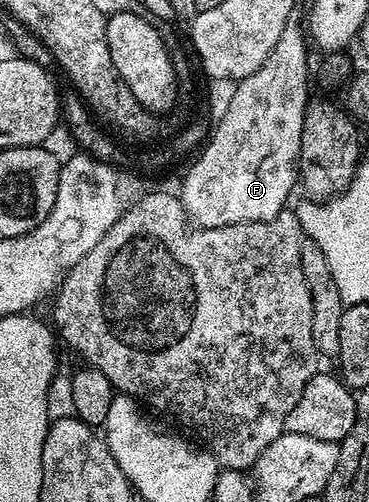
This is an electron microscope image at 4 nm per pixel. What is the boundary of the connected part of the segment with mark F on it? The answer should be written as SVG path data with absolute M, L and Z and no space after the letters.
M294 17L283 25L283 34L275 41L275 49L267 55L267 61L247 78L240 80L221 115L212 128L207 142L200 148L197 160L189 167L181 183L179 198L188 222L197 227L222 227L251 221L274 219L286 210L289 194L299 183L299 160L305 110L311 102L309 95L309 49L307 31L302 20Z

